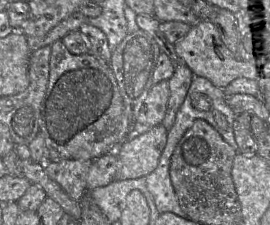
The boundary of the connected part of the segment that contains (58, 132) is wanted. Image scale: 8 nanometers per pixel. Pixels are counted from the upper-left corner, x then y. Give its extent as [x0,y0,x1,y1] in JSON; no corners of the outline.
[40,41,131,162]

